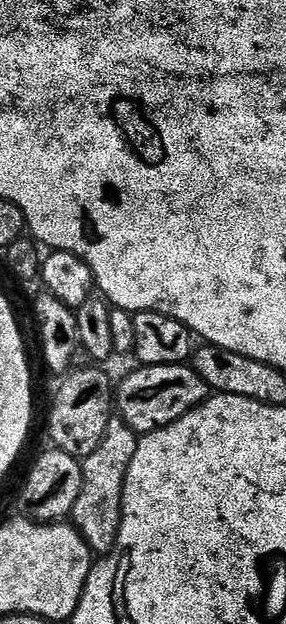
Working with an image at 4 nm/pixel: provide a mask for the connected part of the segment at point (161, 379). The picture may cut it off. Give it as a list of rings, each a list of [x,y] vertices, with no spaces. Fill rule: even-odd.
[[[190,364],[139,365],[120,385],[118,382],[117,413],[134,433],[142,435],[181,419],[181,415],[193,411],[212,393]]]

